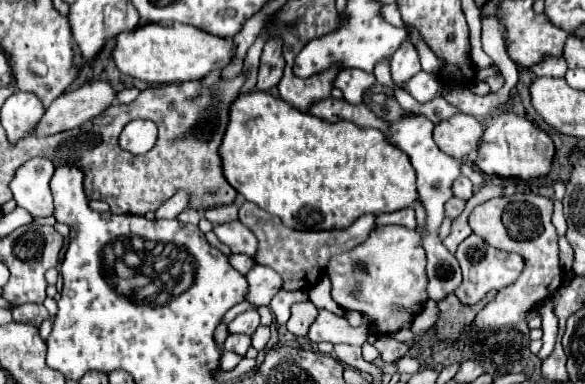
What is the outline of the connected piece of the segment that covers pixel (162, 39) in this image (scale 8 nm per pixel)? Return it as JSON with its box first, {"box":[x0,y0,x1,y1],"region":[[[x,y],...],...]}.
{"box":[113,23,231,83],"region":[[[149,23],[115,39],[113,61],[125,75],[147,83],[181,83],[203,79],[213,69],[223,69],[231,59],[231,41],[205,33],[193,25],[183,23]]]}

